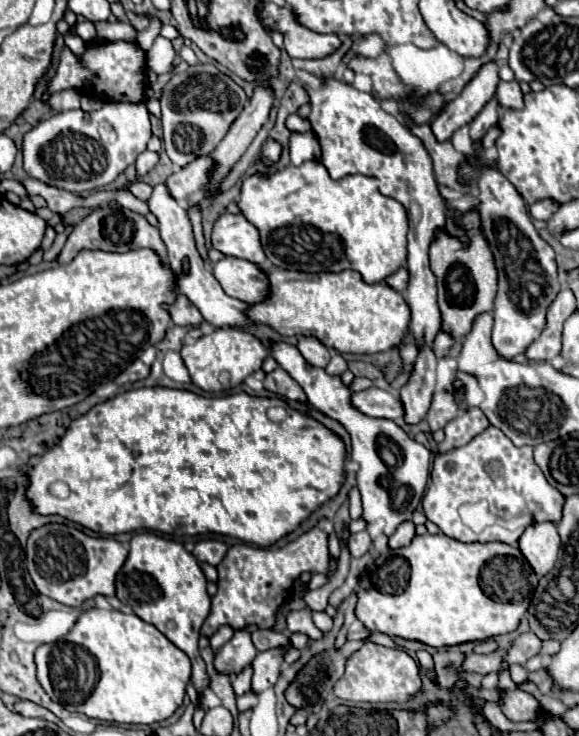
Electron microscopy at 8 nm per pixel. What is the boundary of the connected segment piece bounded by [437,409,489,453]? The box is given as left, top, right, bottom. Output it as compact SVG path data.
M467 409L459 417L455 417L453 421L447 423L445 441L437 445L437 451L445 453L455 447L461 447L461 445L469 443L475 435L485 431L487 427L489 427L489 421L481 409Z

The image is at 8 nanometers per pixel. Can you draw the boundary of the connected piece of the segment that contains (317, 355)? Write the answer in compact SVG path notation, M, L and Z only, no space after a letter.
M301 337L297 343L297 349L305 357L305 361L315 367L327 367L331 359L331 351L325 345L321 345L315 337Z

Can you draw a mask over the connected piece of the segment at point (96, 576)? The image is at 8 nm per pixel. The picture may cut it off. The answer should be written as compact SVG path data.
M43 525L29 535L27 569L39 593L67 605L81 607L95 595L113 597L115 577L127 559L127 549L115 539L89 537L83 531L67 525Z

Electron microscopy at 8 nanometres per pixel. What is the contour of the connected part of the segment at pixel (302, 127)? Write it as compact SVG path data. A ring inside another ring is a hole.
M297 114L289 115L285 124L291 132L305 132L311 130L309 120L302 118Z

